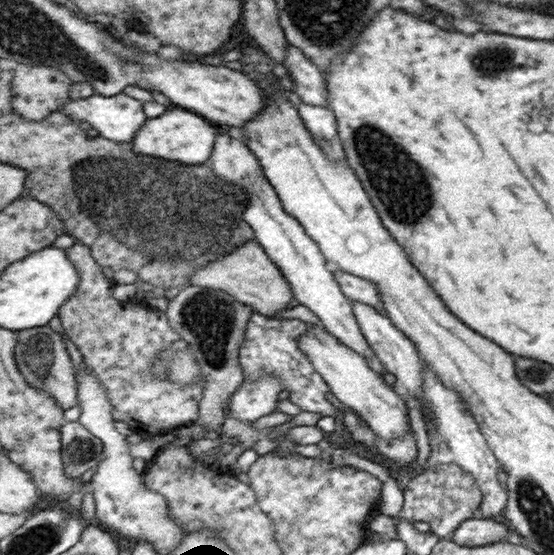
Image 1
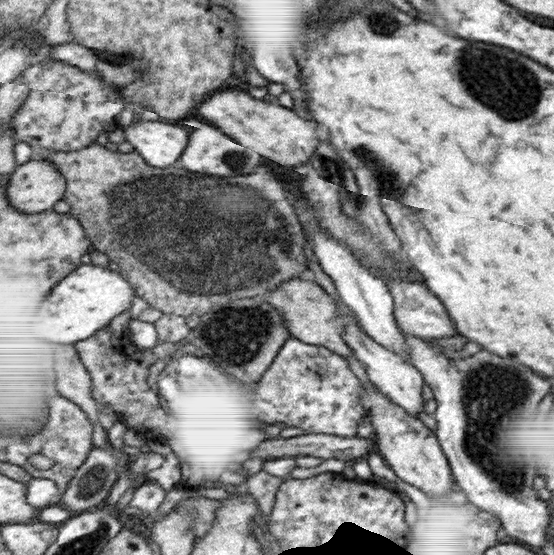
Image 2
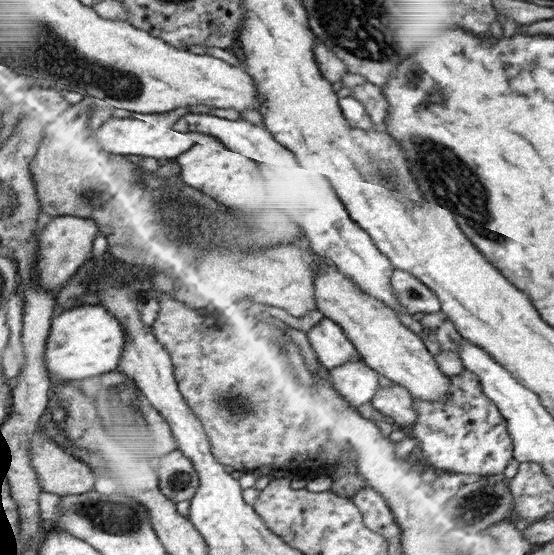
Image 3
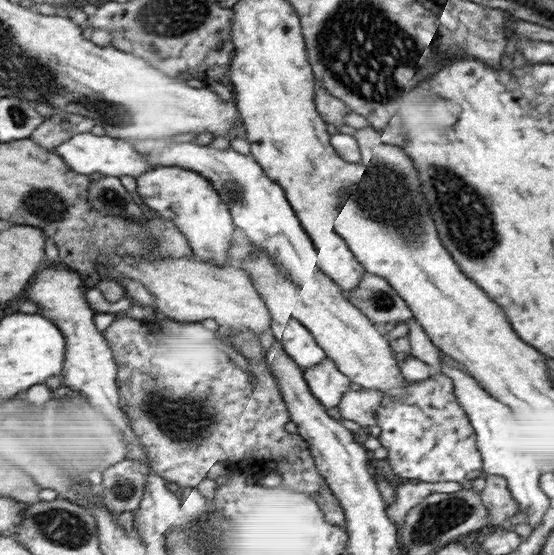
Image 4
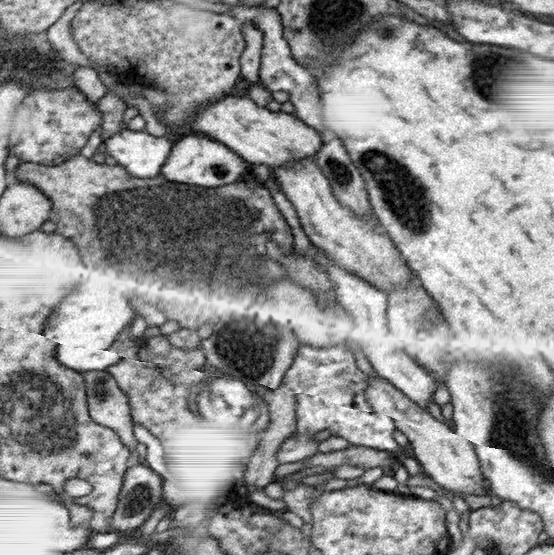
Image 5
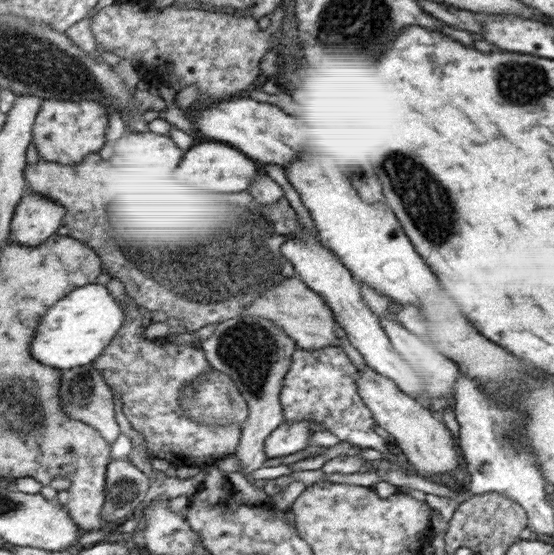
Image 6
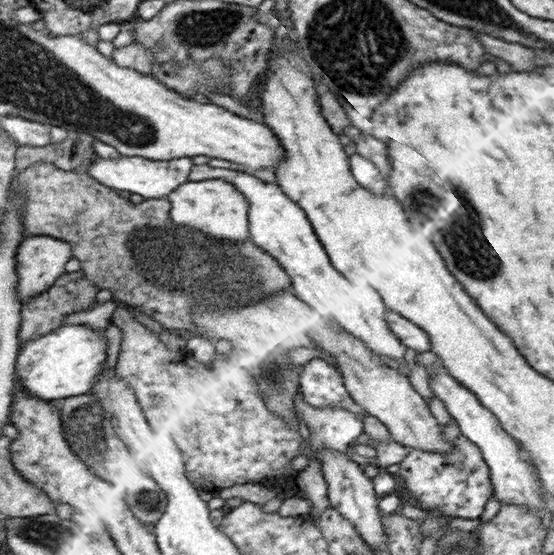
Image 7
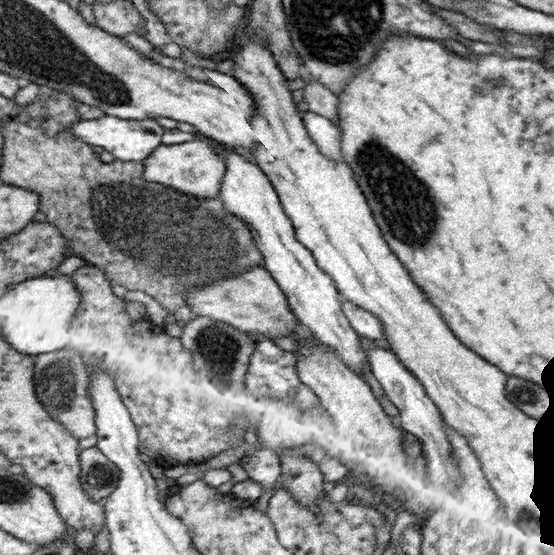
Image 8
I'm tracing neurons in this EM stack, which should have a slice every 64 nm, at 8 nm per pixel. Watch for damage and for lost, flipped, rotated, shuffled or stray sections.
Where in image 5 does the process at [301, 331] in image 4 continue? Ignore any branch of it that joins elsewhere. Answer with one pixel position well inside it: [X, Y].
[322, 388]

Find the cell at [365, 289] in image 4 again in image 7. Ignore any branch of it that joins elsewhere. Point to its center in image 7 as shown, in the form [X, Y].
[412, 337]

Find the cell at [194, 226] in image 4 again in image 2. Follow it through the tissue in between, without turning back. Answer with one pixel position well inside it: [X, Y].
[218, 151]

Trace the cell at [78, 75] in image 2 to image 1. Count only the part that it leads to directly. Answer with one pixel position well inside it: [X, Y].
[39, 92]

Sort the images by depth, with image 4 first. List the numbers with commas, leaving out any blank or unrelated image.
4, 3, 7, 8, 1, 6, 5, 2

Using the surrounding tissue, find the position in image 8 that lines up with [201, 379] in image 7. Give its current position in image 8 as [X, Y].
[156, 340]

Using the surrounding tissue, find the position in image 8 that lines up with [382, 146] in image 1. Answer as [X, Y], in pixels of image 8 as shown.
[382, 160]

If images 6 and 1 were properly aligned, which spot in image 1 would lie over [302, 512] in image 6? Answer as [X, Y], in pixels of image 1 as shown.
[256, 481]

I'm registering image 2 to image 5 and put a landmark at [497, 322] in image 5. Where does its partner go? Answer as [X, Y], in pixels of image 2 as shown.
[502, 325]

